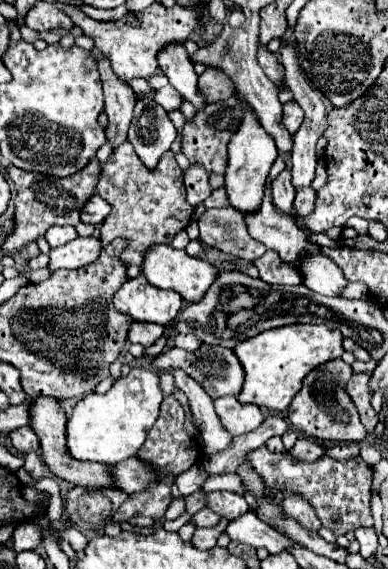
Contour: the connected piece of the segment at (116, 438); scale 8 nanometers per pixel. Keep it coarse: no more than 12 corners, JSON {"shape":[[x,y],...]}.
{"shape":[[132,368],[66,422],[76,460],[122,462],[160,414],[160,378]]}

